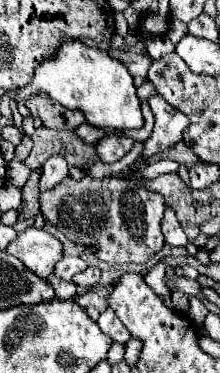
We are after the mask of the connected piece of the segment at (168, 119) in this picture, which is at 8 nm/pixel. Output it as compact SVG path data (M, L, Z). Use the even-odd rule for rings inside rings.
M154 95L148 99L150 109L154 113L154 131L144 141L144 159L170 149L174 143L182 141L182 133L188 129L190 121L188 117L178 111L176 107L168 105L160 95Z

